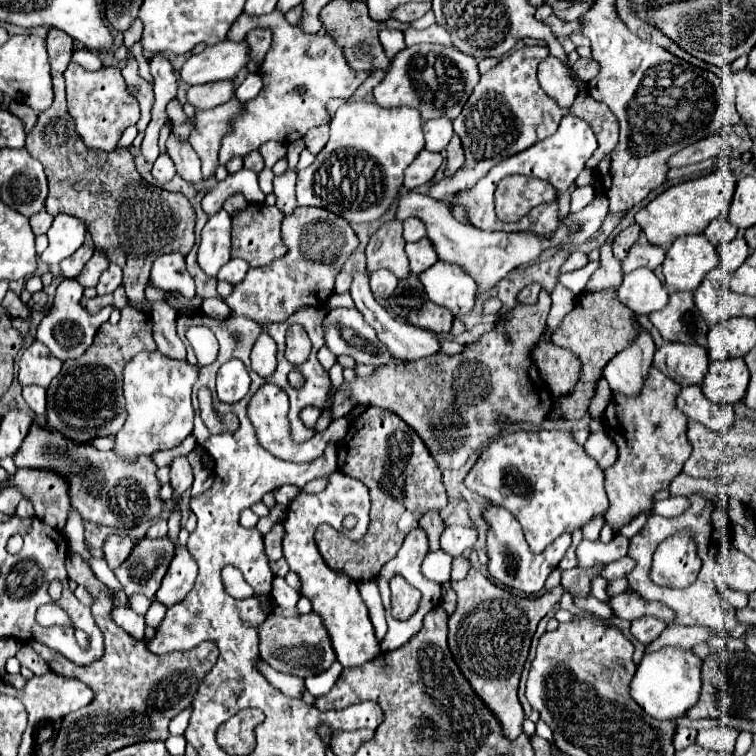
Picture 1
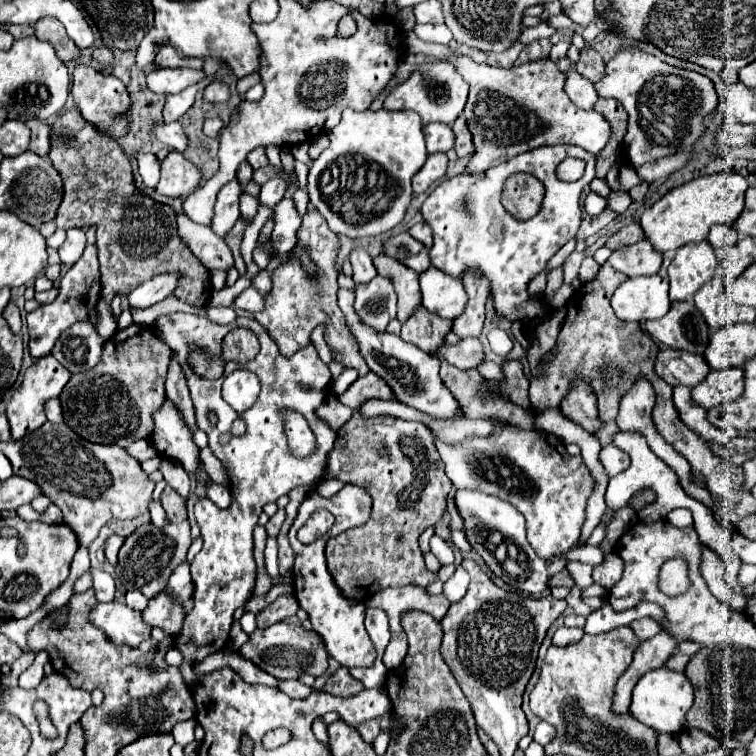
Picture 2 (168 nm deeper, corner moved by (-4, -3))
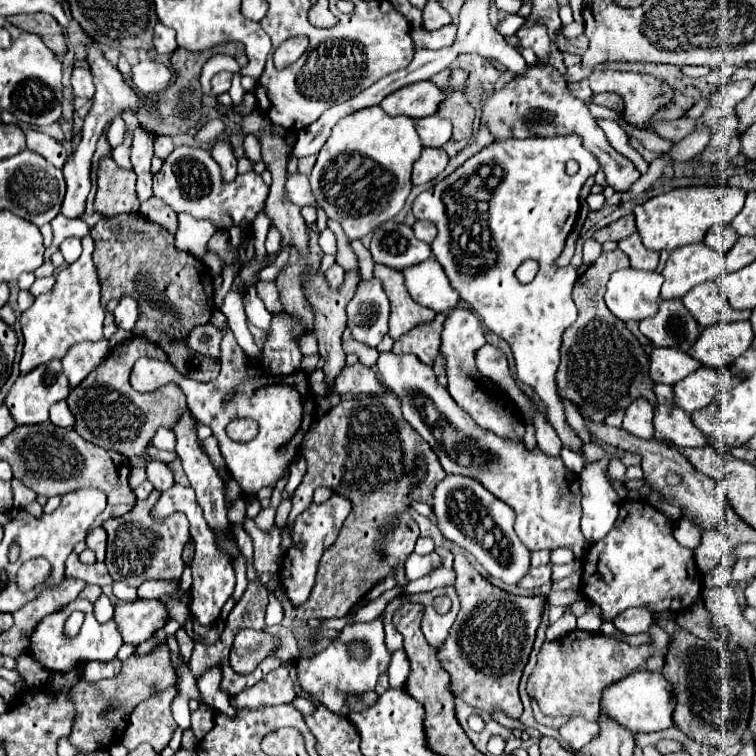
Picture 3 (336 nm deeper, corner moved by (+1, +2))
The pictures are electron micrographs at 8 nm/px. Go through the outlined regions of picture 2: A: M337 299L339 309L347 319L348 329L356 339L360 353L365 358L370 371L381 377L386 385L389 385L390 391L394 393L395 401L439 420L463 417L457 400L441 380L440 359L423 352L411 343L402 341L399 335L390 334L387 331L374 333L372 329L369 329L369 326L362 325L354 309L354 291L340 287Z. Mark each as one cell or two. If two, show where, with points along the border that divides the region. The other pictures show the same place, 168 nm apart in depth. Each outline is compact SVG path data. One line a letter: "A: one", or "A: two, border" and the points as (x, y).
A: one

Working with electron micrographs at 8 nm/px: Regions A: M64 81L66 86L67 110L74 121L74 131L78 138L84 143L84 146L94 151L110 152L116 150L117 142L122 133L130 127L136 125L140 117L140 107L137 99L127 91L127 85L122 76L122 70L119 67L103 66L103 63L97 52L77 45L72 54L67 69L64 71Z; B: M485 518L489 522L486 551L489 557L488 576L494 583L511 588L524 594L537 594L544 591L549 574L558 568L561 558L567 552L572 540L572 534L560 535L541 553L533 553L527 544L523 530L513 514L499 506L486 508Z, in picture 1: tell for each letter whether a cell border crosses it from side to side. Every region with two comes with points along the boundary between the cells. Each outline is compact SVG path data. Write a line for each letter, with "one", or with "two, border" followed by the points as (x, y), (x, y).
A: two, border (72, 60), (89, 70), (97, 70), (102, 66)
B: one

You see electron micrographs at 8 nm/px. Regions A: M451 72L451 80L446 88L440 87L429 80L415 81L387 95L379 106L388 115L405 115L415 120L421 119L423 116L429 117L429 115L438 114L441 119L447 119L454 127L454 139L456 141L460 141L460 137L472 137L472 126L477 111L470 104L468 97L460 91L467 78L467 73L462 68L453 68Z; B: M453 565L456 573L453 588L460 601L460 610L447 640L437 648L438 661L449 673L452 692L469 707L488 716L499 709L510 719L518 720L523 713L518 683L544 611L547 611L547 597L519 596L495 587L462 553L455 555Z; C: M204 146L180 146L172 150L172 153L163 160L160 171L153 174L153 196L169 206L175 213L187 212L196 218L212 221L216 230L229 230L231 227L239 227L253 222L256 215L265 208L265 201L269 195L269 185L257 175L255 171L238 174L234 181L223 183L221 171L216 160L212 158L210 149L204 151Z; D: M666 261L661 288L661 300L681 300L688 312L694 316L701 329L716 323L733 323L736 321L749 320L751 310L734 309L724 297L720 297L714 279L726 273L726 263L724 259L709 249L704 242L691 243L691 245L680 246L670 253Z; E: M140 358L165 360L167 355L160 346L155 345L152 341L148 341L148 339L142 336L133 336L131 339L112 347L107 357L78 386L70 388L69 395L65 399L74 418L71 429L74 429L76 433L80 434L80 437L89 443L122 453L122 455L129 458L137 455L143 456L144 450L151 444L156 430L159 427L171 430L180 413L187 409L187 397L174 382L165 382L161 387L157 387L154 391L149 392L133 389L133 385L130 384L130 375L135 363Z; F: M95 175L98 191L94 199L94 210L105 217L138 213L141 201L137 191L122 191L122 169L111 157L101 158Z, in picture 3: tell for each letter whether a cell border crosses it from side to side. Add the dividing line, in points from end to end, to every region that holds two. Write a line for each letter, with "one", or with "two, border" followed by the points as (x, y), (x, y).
A: two, border (445, 88), (446, 96), (437, 108), (437, 113)
B: one
C: one
D: two, border (713, 281), (705, 280), (697, 284), (681, 300)
E: one
F: one

